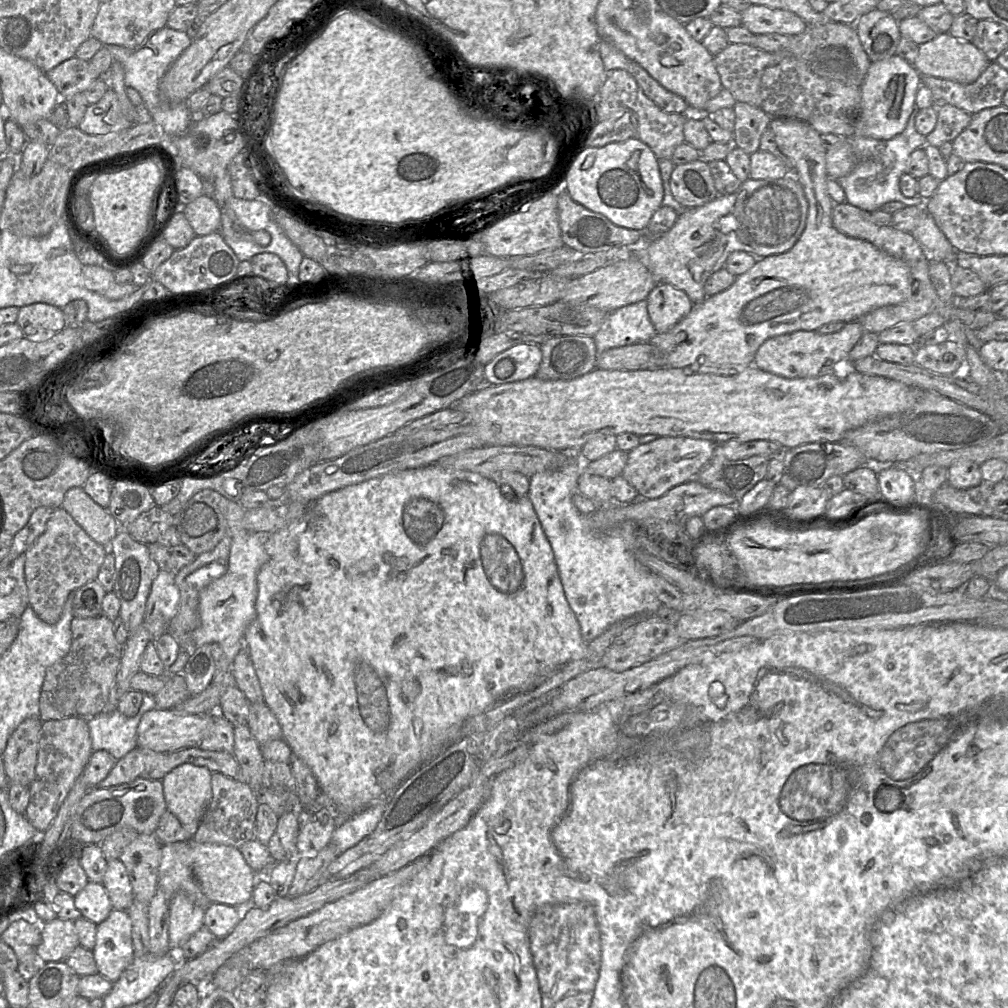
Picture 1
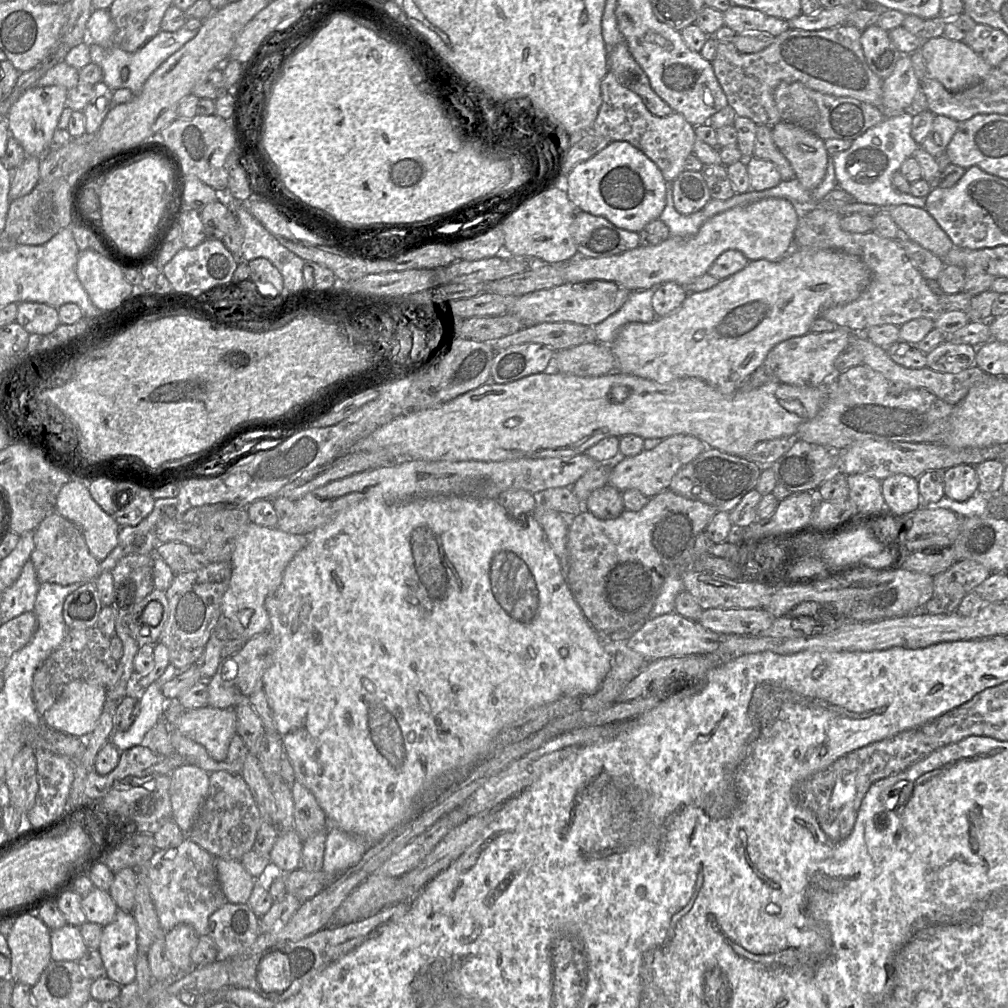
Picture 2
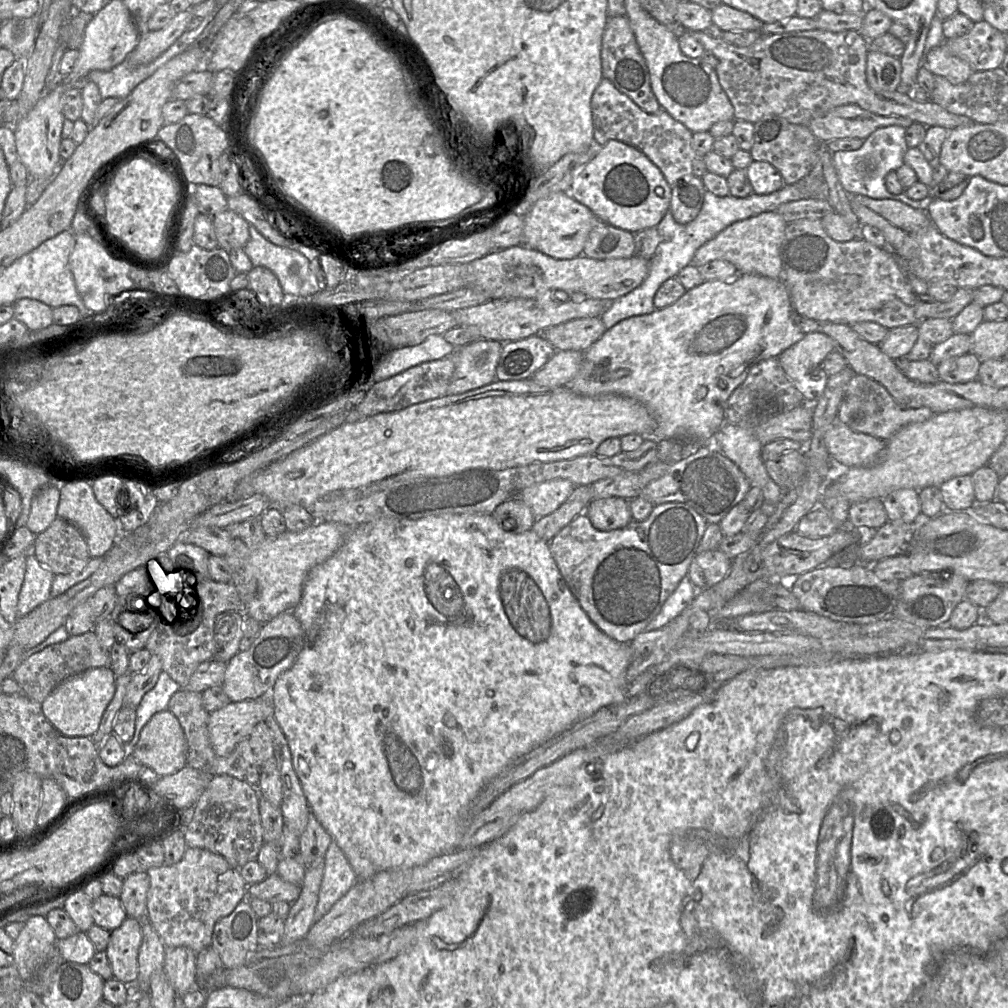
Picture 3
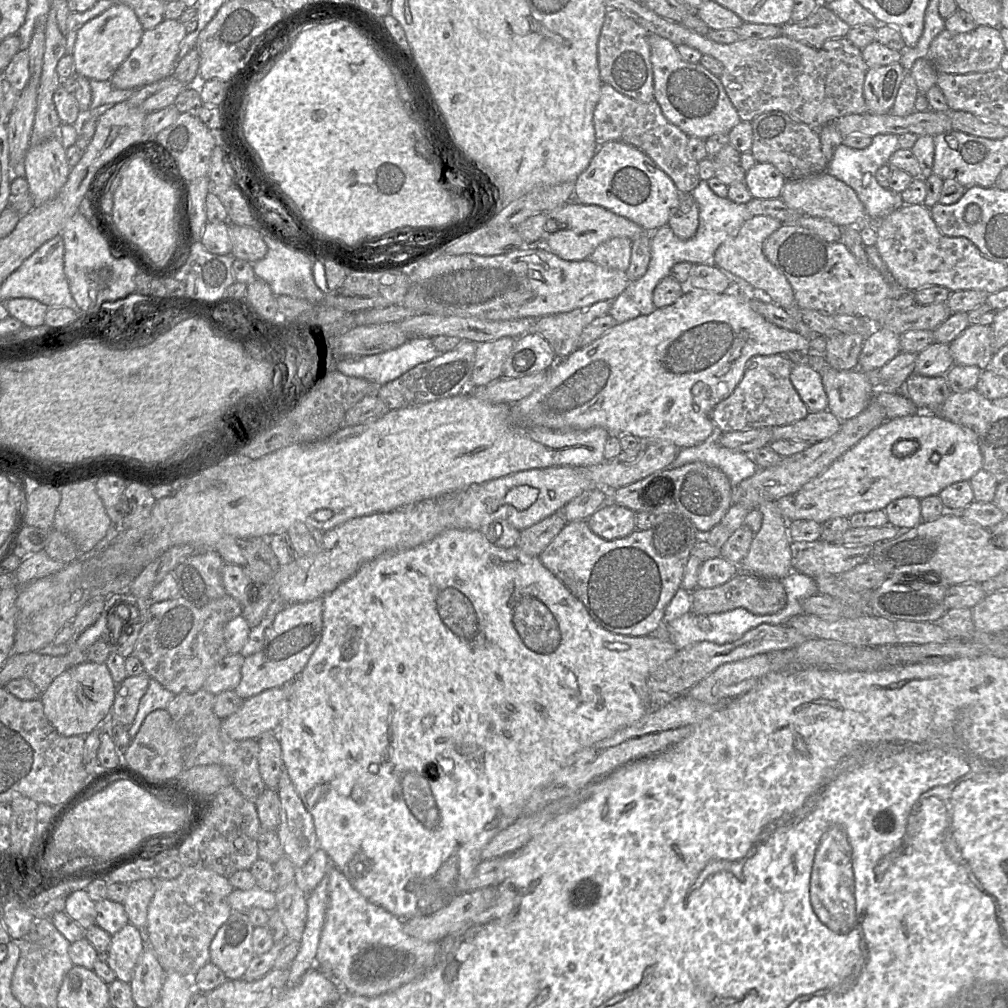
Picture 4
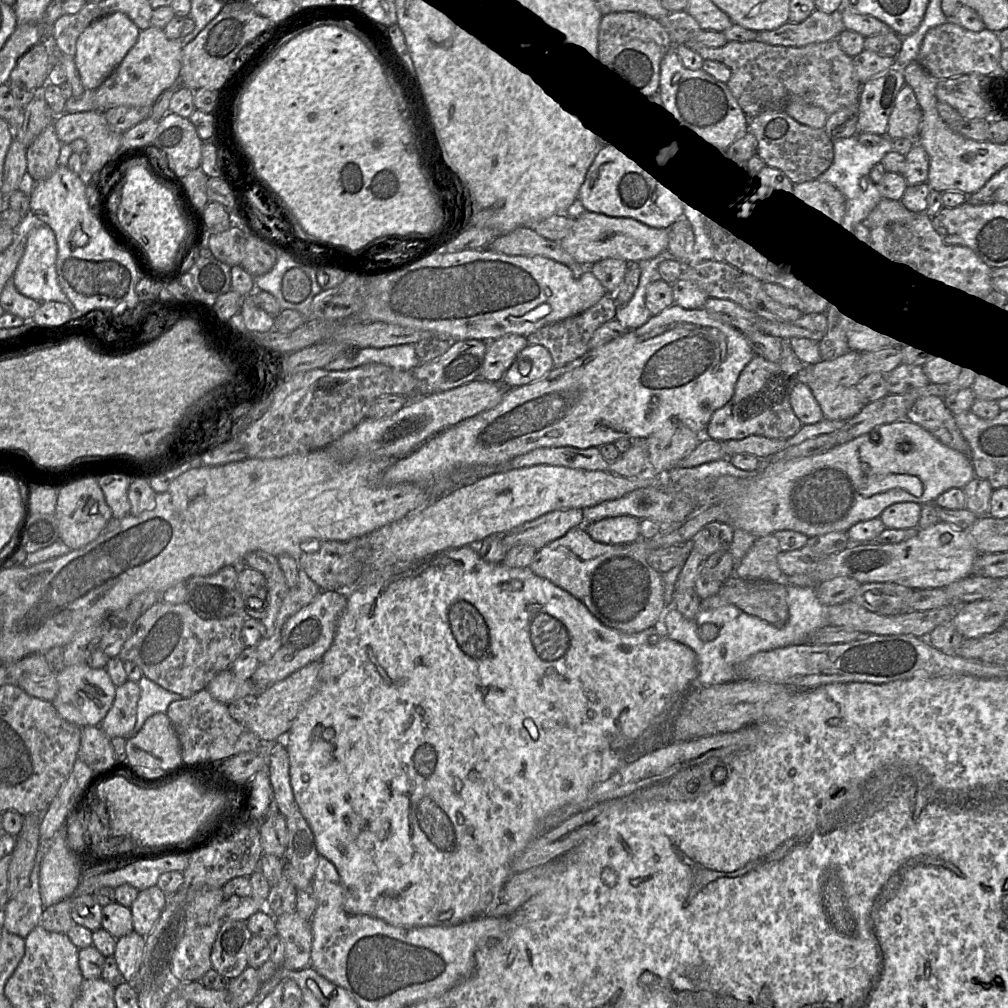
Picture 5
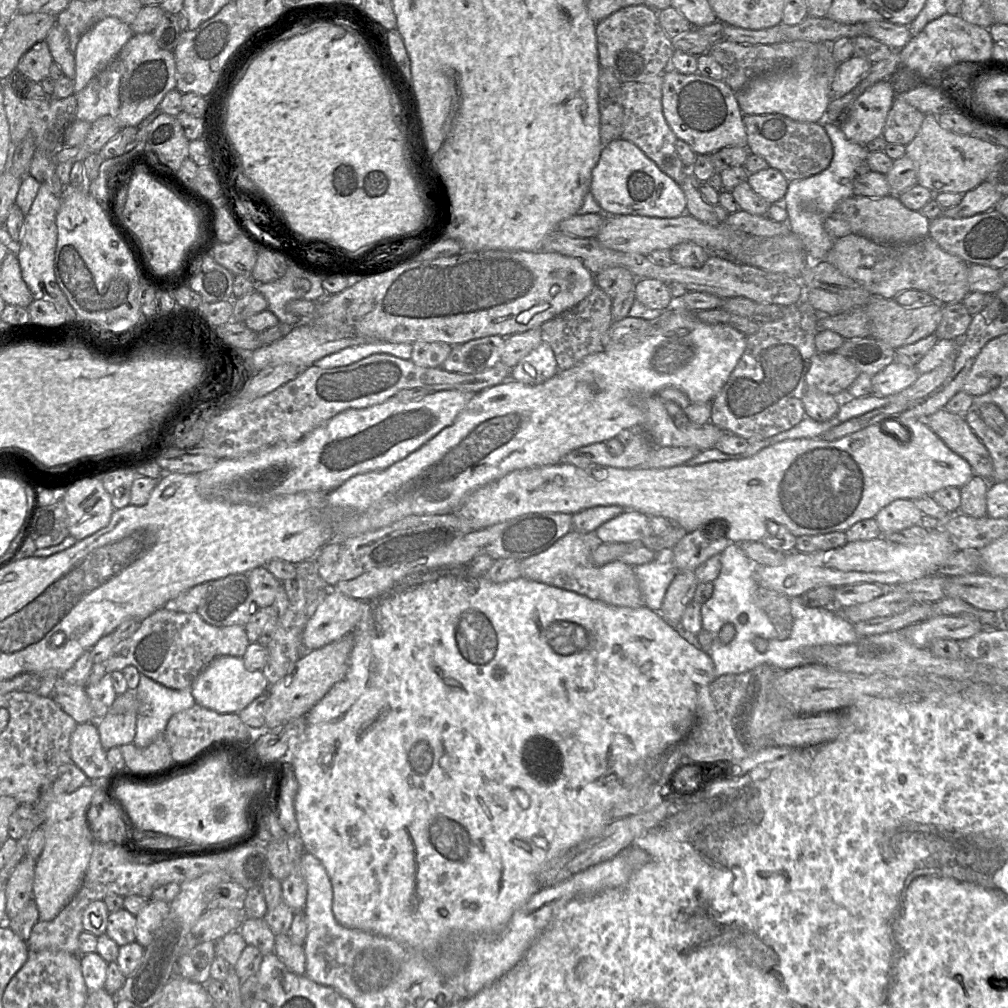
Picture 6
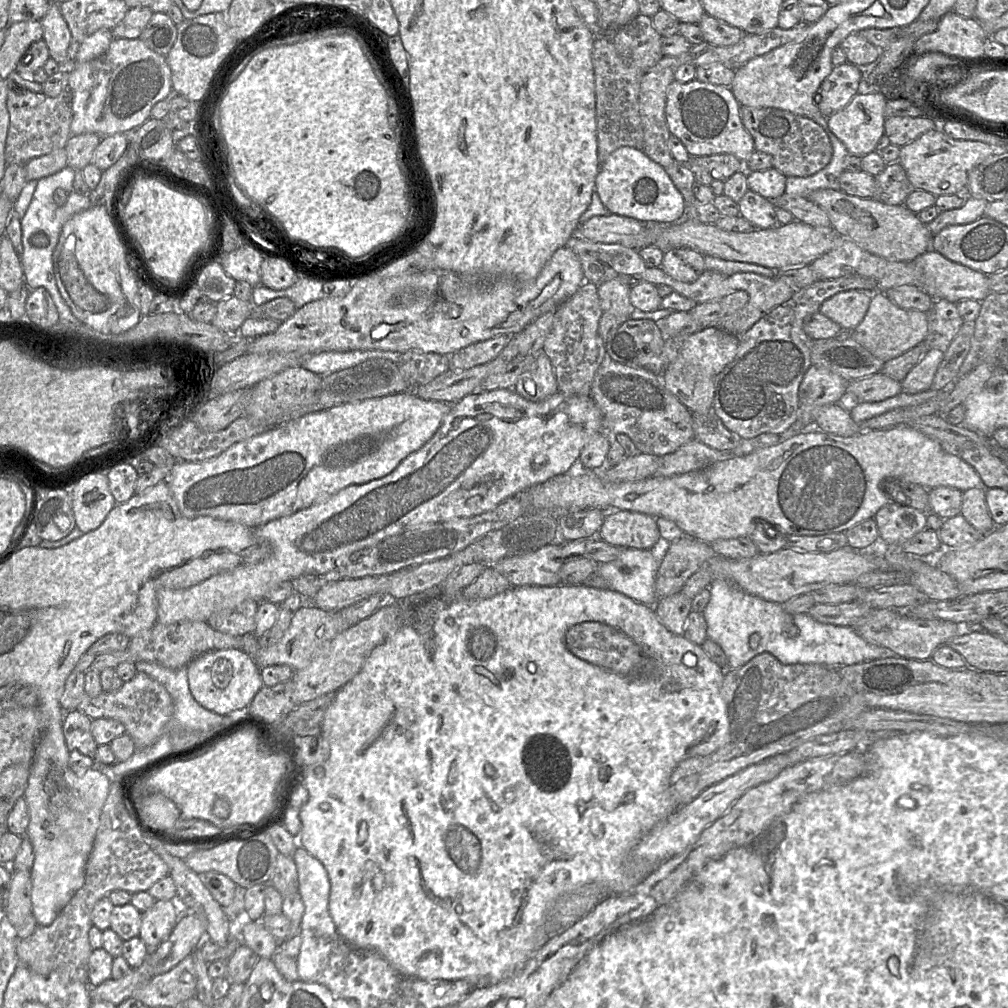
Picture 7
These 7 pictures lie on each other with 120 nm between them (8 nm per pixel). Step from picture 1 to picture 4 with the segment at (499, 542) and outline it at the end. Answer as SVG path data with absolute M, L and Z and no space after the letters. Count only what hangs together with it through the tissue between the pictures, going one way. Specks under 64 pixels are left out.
M447 529L420 546L407 550L387 552L364 563L352 577L323 596L322 618L321 641L304 669L293 679L288 710L277 729L283 762L295 789L313 818L318 847L327 853L331 864L344 874L361 895L402 920L433 914L460 895L464 891L464 883L472 876L476 867L482 861L487 860L481 859L483 848L494 836L524 815L527 802L537 790L550 785L556 774L579 751L611 737L618 730L629 727L647 716L654 708L651 704L648 679L660 665L672 658L678 651L671 641L661 640L652 635L632 637L605 630L592 619L584 604L541 563L538 556L528 555L517 546L510 548L498 547L488 541L483 532L478 530Z

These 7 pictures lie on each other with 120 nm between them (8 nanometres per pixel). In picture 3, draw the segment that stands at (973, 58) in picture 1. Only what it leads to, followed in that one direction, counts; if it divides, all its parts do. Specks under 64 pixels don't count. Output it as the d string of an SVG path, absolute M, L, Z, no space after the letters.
M942 44L924 53L923 66L954 85L964 83L974 73L968 63L952 55Z

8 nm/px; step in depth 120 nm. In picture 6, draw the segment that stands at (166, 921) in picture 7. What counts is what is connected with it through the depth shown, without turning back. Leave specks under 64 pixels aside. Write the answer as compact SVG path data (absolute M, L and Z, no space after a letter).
M150 898L145 907L136 914L135 936L136 941L147 947L170 910L168 902Z

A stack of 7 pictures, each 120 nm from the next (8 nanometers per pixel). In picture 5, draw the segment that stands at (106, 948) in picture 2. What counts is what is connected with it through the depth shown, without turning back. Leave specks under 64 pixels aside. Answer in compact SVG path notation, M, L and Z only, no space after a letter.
M135 930L117 939L114 958L125 981L130 981L142 962L146 937Z

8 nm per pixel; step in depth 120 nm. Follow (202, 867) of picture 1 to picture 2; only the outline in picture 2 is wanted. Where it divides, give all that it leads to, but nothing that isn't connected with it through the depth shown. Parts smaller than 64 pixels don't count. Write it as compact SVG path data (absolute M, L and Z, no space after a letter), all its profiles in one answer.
M215 857L215 868L227 901L234 904L248 903L256 884L241 861Z

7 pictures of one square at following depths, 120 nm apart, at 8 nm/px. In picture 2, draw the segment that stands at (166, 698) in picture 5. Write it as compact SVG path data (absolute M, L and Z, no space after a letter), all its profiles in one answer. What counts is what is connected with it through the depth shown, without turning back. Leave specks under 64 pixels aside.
M169 664L155 682L139 693L140 712L135 721L126 731L114 731L109 740L120 752L141 745L146 733L163 719L168 700L162 693L162 687L179 673L180 670Z

